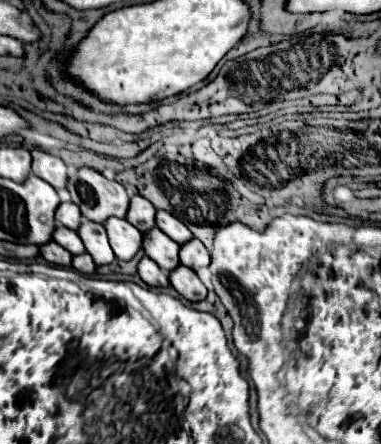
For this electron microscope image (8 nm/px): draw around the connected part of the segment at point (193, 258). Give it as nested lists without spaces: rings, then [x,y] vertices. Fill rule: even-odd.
[[[192,239],[184,245],[180,245],[180,263],[196,271],[200,267],[208,267],[210,253],[198,239]]]

